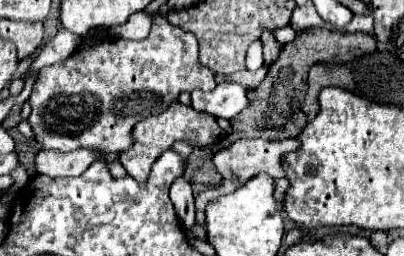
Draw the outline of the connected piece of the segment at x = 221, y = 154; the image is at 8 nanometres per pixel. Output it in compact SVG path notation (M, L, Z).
M237 140L231 146L215 152L213 164L223 178L241 186L261 172L269 174L271 178L283 178L285 172L281 166L281 156L287 150L297 148L297 140Z

